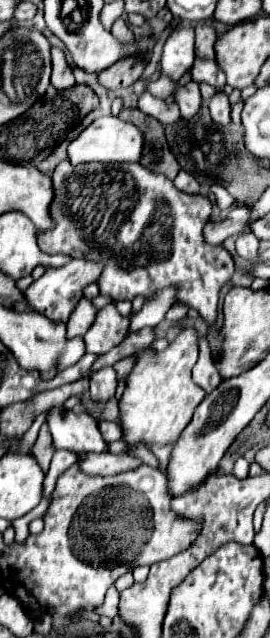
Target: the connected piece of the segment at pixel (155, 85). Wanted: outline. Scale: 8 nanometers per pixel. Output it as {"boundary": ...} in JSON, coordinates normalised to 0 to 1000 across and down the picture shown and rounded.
{"boundary":[[[589,119],[581,125],[559,125],[544,132],[544,144],[567,144],[567,150],[596,150],[604,157],[633,154],[633,144],[648,138],[648,129],[626,125],[619,119]]]}

